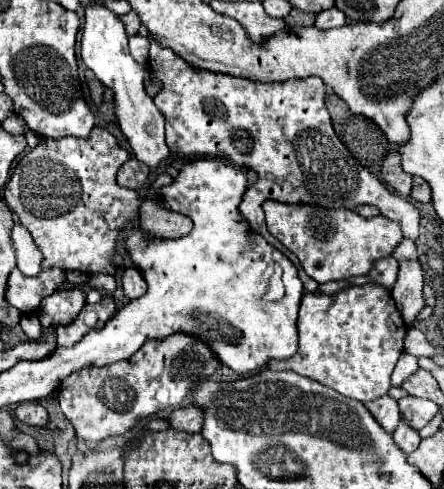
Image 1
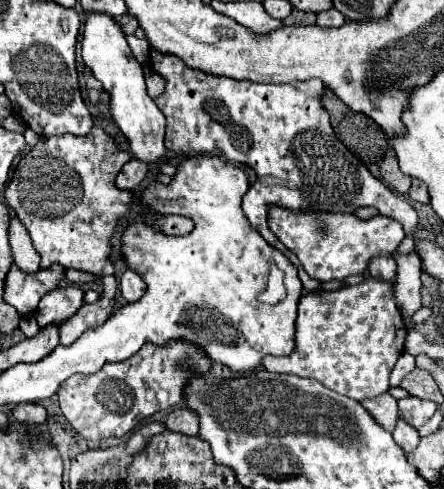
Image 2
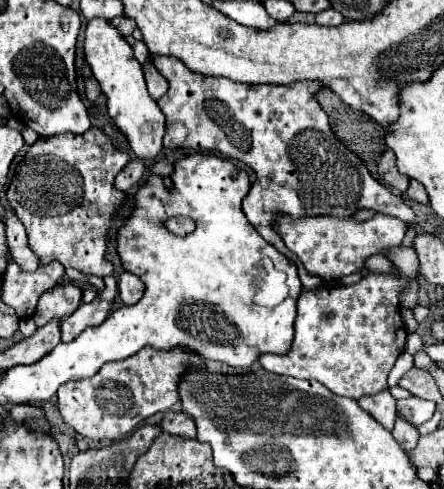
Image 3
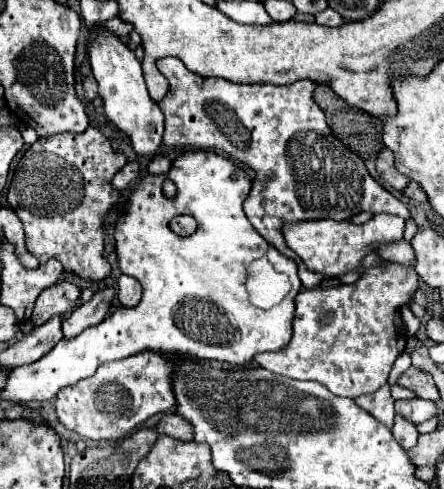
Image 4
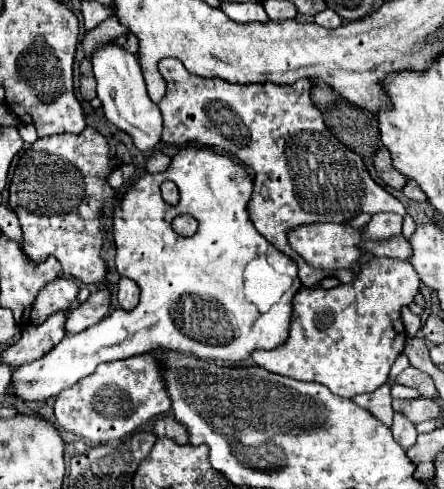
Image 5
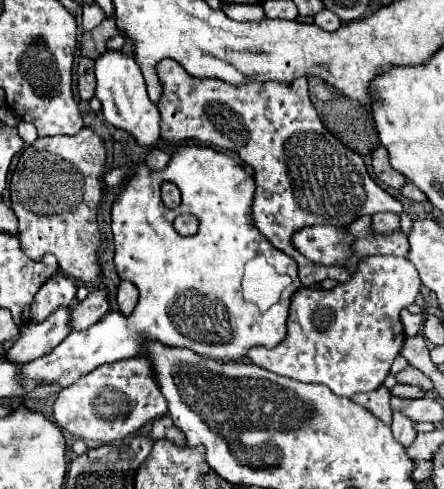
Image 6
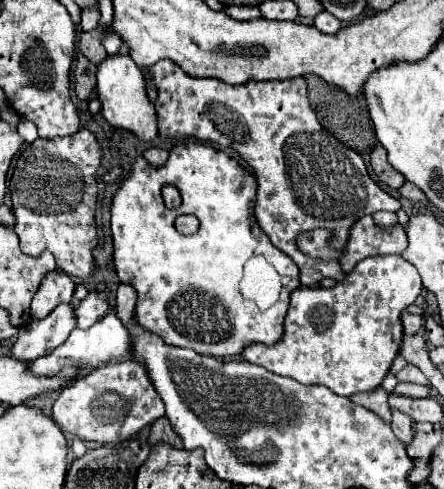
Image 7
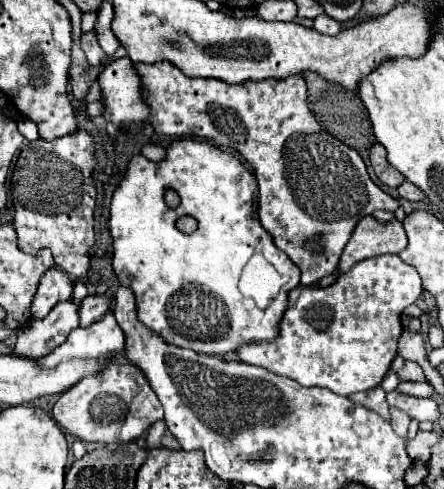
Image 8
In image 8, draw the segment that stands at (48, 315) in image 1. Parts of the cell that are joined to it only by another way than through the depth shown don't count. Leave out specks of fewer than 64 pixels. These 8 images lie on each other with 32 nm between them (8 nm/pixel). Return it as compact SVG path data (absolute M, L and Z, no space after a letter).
M60 268L48 270L38 286L38 292L32 300L32 316L34 318L44 318L58 302L66 302L72 298L74 282L72 278L62 272Z

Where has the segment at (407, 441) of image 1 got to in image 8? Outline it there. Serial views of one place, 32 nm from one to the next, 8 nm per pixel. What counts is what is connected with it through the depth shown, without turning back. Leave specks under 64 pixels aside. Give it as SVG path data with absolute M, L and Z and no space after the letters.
M390 408L390 414L392 414L390 424L392 424L394 432L396 432L398 436L406 438L406 436L408 436L408 426L410 426L410 416L408 416L406 412L400 412L398 408Z

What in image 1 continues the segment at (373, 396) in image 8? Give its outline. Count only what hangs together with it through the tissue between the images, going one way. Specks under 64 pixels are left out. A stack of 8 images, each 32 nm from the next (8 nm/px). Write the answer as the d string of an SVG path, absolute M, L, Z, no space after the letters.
M382 396L380 400L372 400L368 404L364 404L370 414L380 422L380 426L384 430L388 430L390 434L396 430L396 426L400 424L400 408L398 408L398 402L390 396Z

